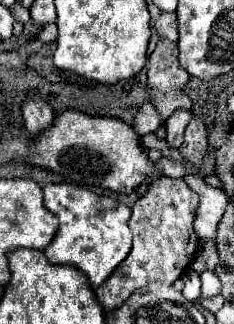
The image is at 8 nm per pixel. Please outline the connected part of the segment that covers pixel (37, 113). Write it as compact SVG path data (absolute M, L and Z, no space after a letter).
M27 100L27 104L23 104L21 112L23 112L25 128L33 136L39 134L41 130L45 130L53 120L53 110L45 100Z

